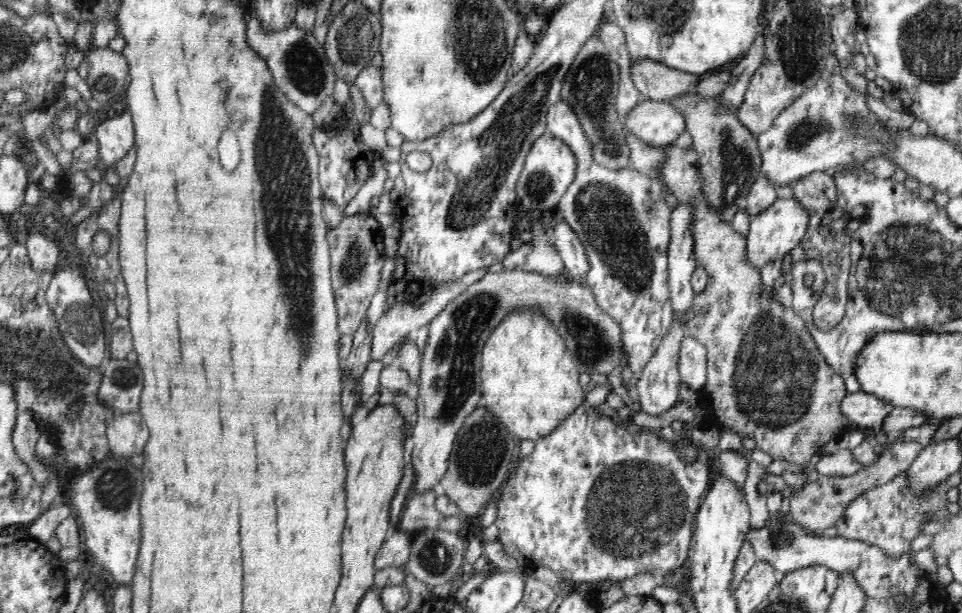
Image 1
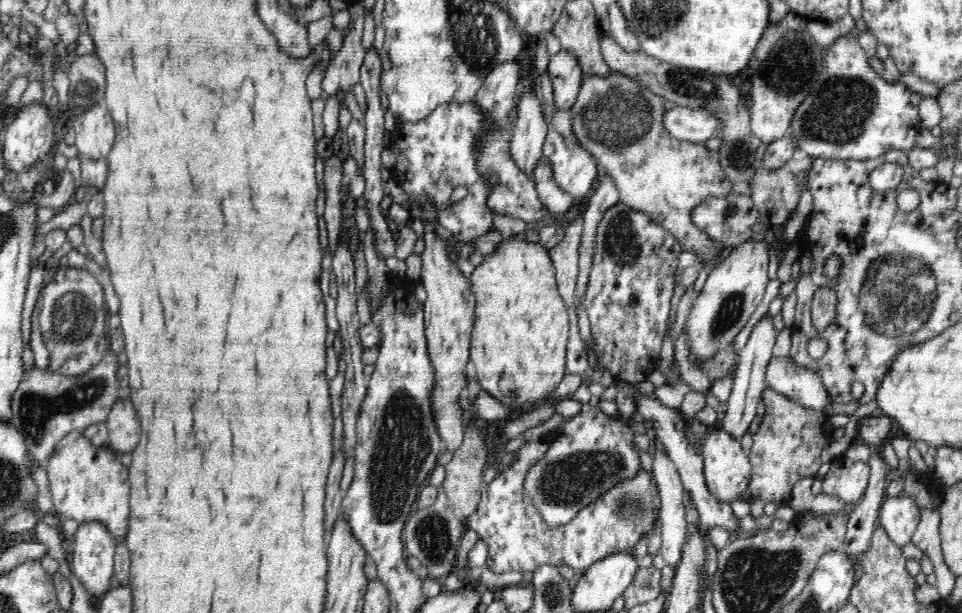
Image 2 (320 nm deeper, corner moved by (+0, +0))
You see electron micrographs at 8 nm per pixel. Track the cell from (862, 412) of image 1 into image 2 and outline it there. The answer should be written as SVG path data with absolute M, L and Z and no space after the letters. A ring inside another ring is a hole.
M790 356L770 359L765 372L765 384L815 411L822 412L823 408L835 403L822 384L820 375L812 369L798 366Z

